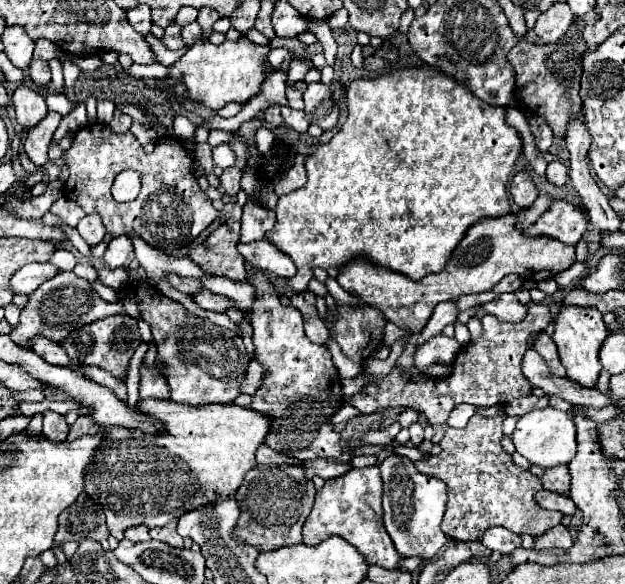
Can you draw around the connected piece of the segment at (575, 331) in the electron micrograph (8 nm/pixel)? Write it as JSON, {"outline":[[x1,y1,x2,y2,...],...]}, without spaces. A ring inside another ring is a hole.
{"outline":[[562,306,556,316,556,330,552,334,552,340,558,346,560,360,566,368,566,378,578,382,584,388,594,388,602,370,602,364,598,360,598,350,602,342,606,340,608,330,602,320,602,314,596,308,580,308,580,306]]}

